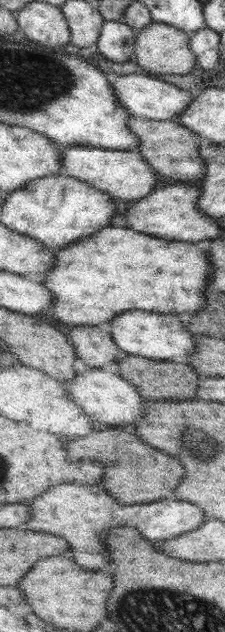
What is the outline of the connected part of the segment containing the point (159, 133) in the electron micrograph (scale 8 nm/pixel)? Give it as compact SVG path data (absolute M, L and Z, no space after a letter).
M131 117L127 121L131 132L141 140L138 150L148 160L155 174L171 178L174 182L193 183L205 179L207 175L206 162L200 155L202 137L177 120L150 120L141 117Z

